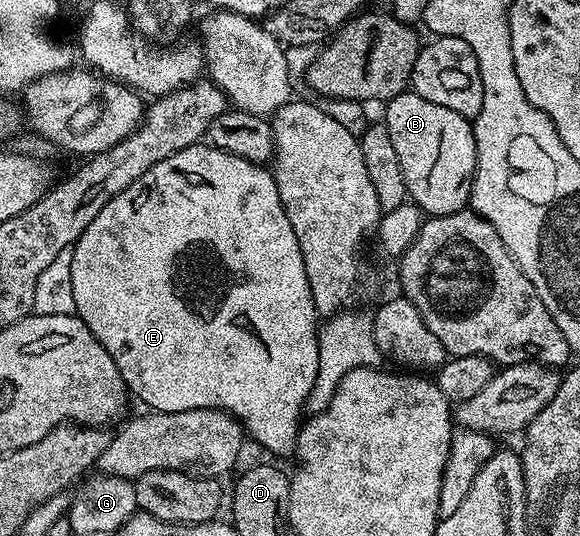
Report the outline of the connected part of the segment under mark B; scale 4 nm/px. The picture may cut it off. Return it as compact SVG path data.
M411 90L398 93L387 101L385 108L388 109L382 123L390 130L411 203L429 217L465 211L472 198L472 179L476 173L473 121L454 114L454 110L446 110L446 106L426 102L426 98Z

